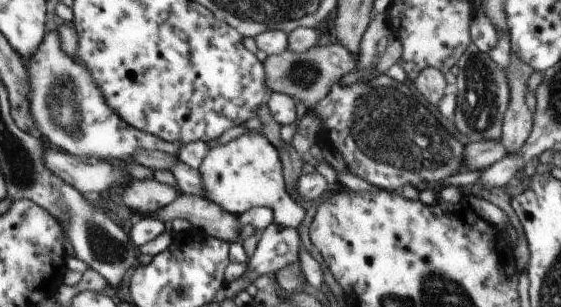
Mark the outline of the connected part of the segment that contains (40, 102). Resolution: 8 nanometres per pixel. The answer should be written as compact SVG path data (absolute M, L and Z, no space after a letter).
M50 30L37 51L24 58L24 65L30 86L29 114L34 120L35 133L44 135L58 150L84 161L120 159L131 162L138 150L158 150L174 155L181 150L182 142L167 142L128 125L109 106L91 71L62 51L56 30Z

